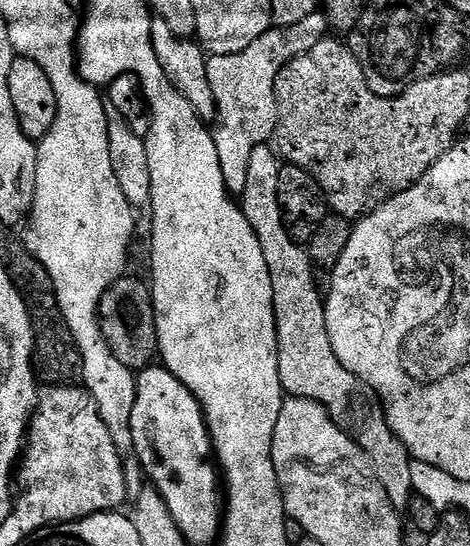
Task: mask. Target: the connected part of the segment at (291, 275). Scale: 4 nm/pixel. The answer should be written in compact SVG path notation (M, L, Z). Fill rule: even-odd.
M270 145L256 148L248 161L248 181L240 196L240 206L260 241L260 249L264 249L264 261L268 261L268 273L272 277L280 385L287 396L311 399L320 404L329 413L330 420L366 454L370 470L388 493L392 505L409 508L414 495L410 450L394 436L378 394L360 381L360 377L344 369L340 357L336 357L332 349L324 295L321 290L318 292L318 283L314 280L316 268L310 262L310 252L303 244L295 243L282 222L277 193L279 177L280 159L275 148Z

